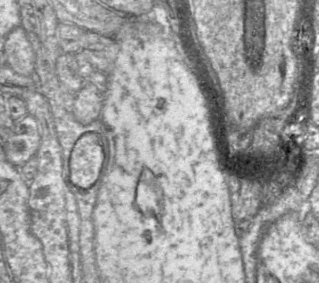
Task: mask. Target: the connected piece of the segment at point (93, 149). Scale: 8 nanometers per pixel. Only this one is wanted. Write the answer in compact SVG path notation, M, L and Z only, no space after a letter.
M106 129L104 135L85 133L76 141L70 157L70 175L73 183L87 190L101 185L102 170L109 160Z

